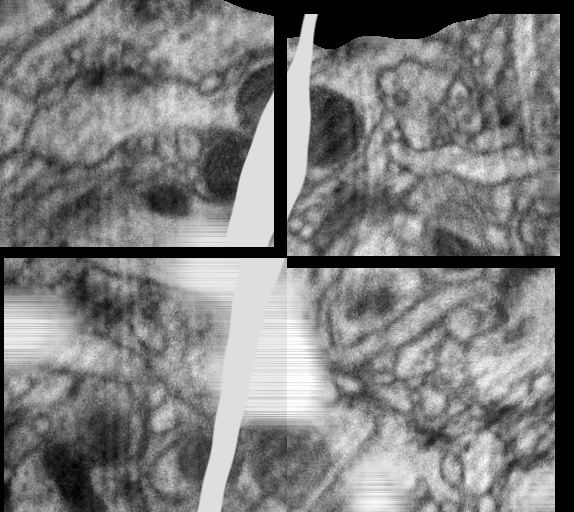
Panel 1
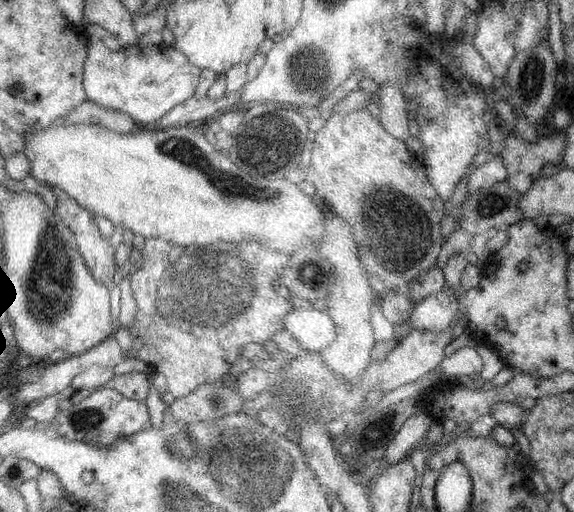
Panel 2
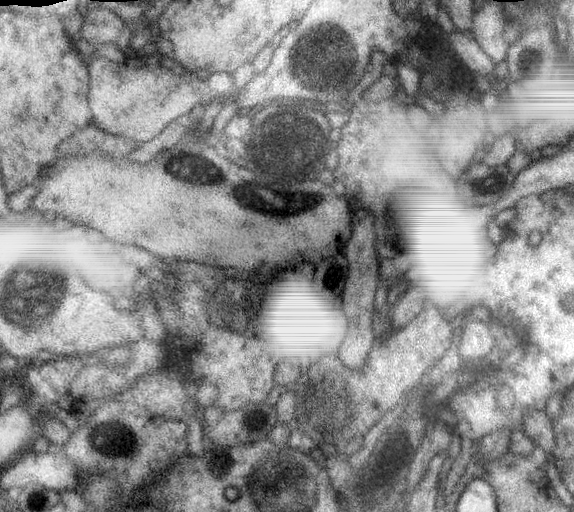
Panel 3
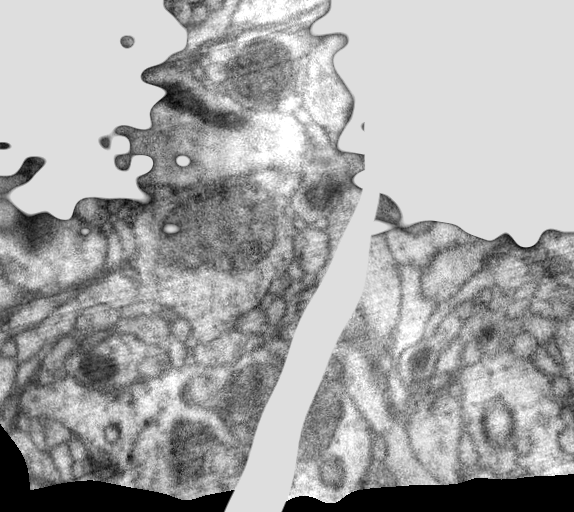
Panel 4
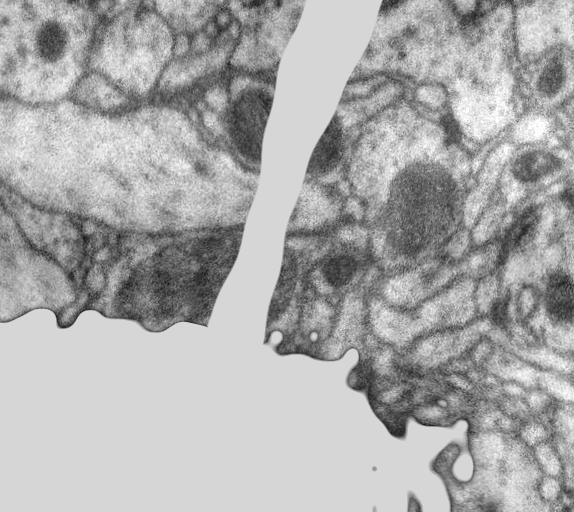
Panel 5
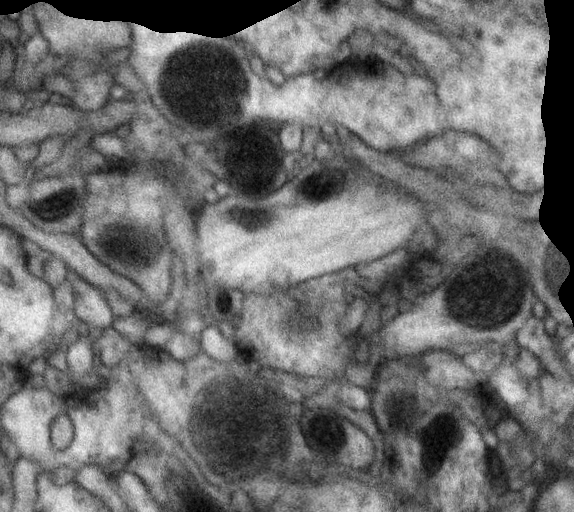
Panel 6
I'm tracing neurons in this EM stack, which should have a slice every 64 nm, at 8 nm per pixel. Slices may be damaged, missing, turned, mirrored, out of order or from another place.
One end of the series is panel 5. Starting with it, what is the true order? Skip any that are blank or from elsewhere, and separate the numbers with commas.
5, 4, 2, 3, 6, 1

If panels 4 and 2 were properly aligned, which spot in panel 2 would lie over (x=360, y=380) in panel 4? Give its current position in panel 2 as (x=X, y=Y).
(x=318, y=438)

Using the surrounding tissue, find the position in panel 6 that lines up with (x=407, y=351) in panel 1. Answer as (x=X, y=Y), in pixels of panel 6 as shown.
(x=98, y=295)

